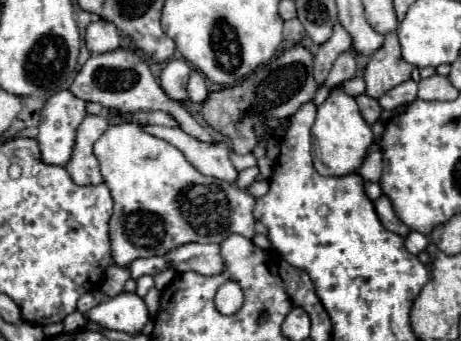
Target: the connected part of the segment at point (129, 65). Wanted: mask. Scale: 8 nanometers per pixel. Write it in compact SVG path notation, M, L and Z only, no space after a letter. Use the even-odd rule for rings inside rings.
M117 48L113 52L107 52L107 54L99 54L99 56L91 56L83 66L81 70L77 72L73 84L69 86L69 90L85 100L85 102L97 102L109 110L123 110L123 112L155 112L155 110L163 110L163 112L169 112L171 116L175 116L175 120L179 122L179 126L195 136L195 138L201 138L201 140L221 140L221 136L215 132L211 134L211 130L207 126L201 126L197 124L197 120L179 104L179 102L173 102L165 92L163 88L159 86L157 78L153 76L149 64L135 52L135 50L123 50L123 48Z

